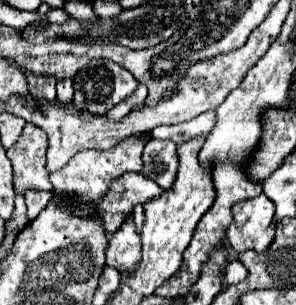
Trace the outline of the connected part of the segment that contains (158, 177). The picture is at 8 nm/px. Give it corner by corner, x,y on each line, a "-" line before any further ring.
150,138
142,152
142,170
146,178
152,178
162,190
168,190
176,180
178,170
178,156
176,156
176,144
170,140
156,140

